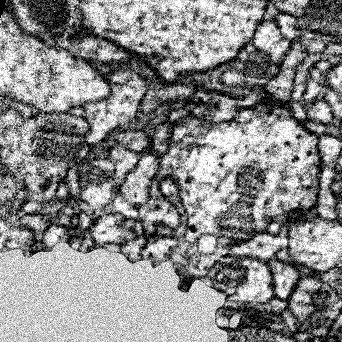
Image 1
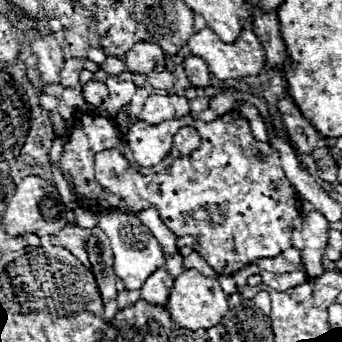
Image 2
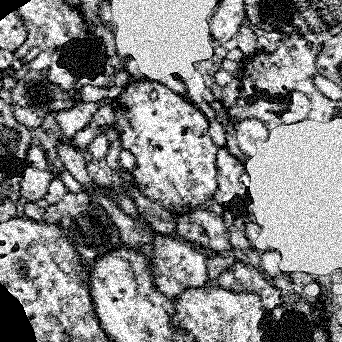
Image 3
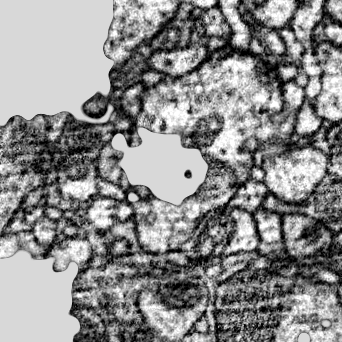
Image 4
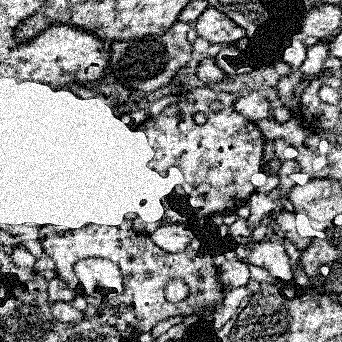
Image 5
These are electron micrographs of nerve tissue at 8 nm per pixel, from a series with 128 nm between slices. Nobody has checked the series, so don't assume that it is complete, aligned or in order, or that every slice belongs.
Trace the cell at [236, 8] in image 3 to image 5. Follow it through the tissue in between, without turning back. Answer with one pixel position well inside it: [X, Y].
[271, 256]

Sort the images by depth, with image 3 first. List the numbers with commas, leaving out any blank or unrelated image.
3, 5, 2, 1, 4

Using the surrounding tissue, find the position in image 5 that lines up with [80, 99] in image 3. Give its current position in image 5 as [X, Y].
[269, 99]

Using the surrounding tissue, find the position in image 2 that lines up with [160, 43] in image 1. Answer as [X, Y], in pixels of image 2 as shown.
[300, 65]

